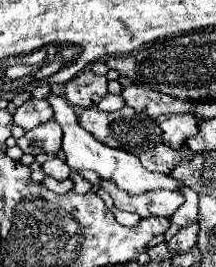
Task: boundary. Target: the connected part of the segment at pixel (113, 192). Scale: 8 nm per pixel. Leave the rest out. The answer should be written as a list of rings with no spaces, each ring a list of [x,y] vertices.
[[[101,179],[99,187],[103,187],[113,197],[117,209],[139,213],[141,217],[155,215],[155,217],[169,219],[185,203],[185,197],[181,193],[169,193],[163,189],[157,189],[153,193],[143,193],[139,197],[131,197],[123,189],[117,189],[117,185],[113,185],[113,181]]]

